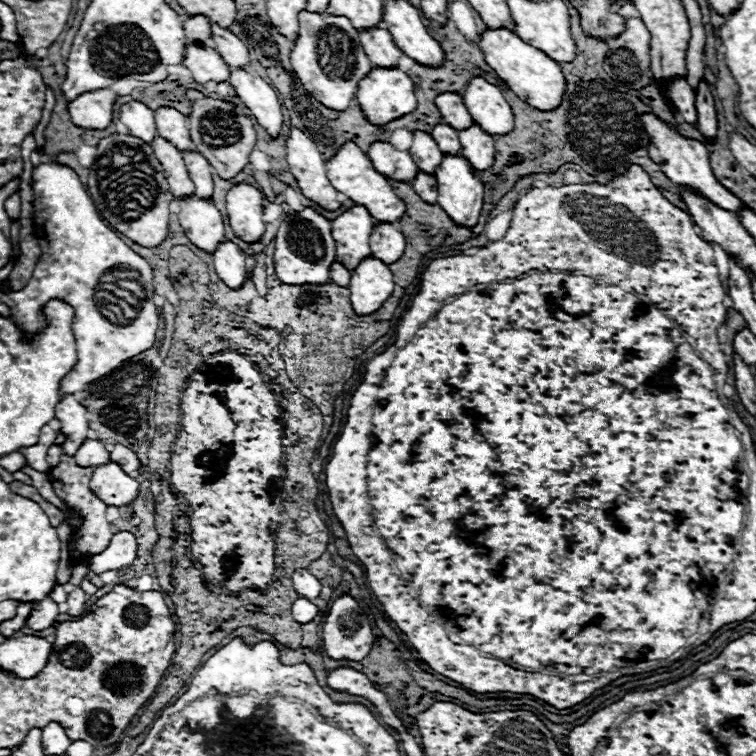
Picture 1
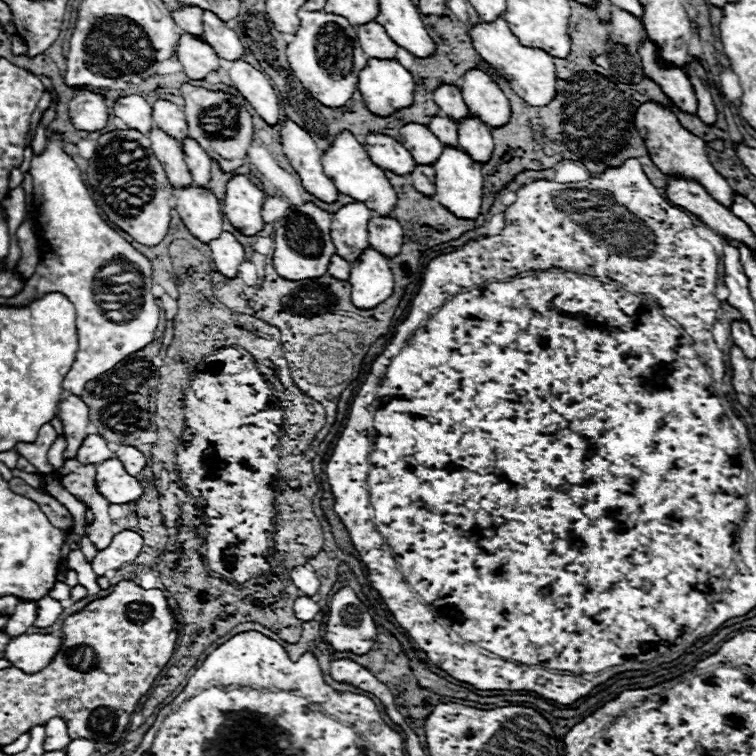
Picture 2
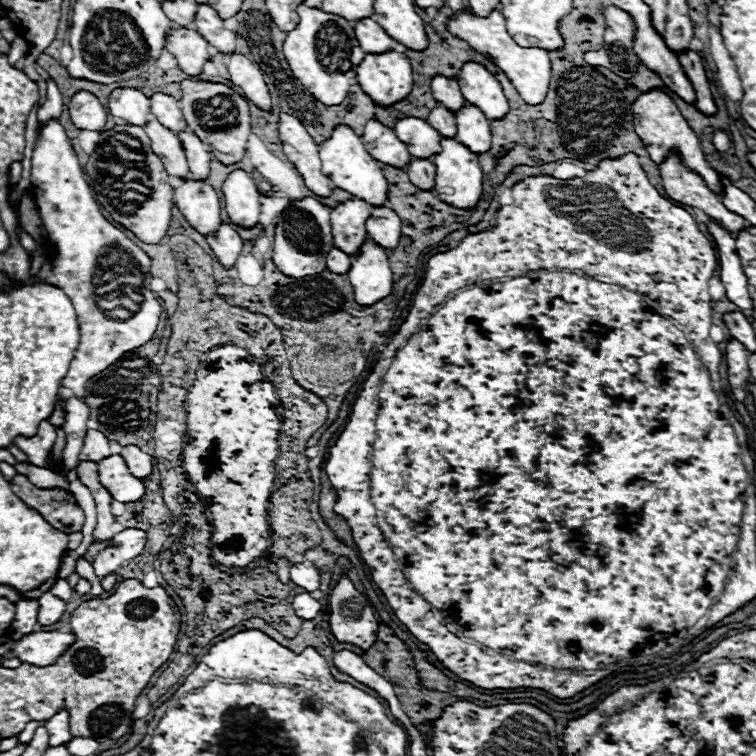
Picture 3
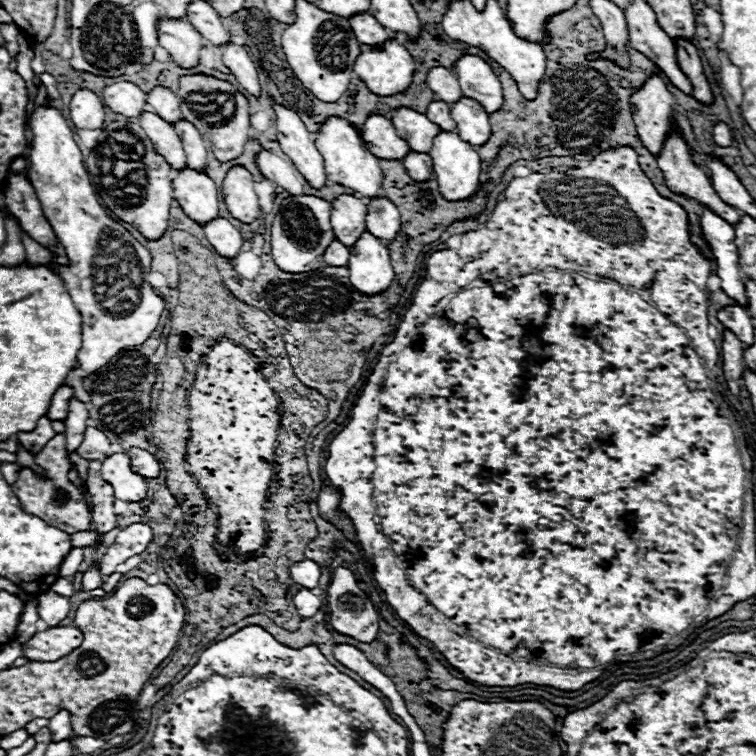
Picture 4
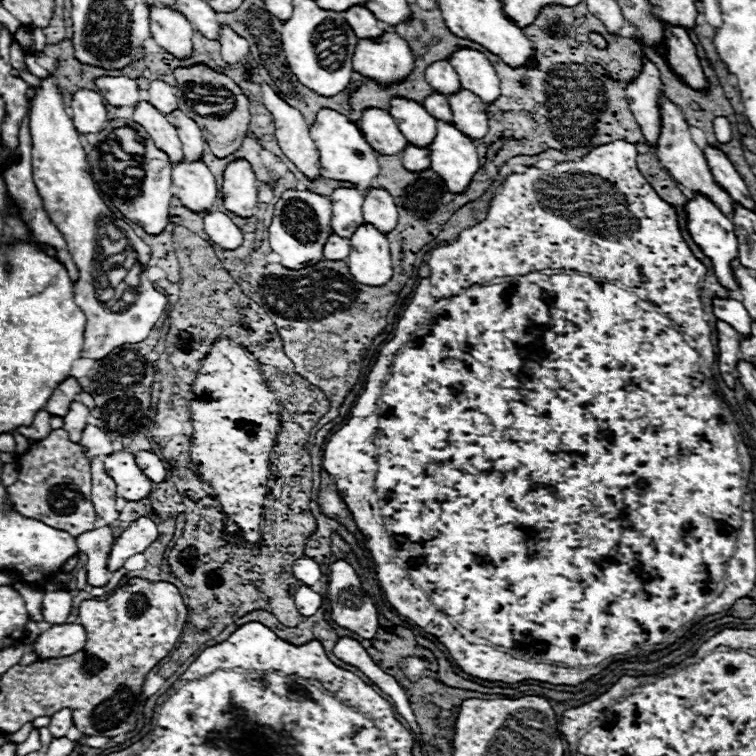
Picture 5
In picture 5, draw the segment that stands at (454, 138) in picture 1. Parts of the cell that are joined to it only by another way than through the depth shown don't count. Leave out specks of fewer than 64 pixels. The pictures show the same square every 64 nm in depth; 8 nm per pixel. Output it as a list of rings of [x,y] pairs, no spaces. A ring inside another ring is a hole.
[[[432,92],[430,96],[426,96],[424,108],[428,108],[428,114],[436,116],[438,120],[448,120],[448,122],[452,122],[452,110],[450,110],[450,104],[448,104],[448,100],[444,98],[444,94]]]

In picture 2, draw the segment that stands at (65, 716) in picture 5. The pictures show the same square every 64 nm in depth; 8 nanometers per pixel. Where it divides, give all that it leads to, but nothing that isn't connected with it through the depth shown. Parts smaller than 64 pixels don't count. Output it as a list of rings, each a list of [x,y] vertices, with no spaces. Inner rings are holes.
[[[52,718],[44,724],[46,728],[46,740],[44,740],[44,750],[64,750],[70,744],[70,736],[68,736],[68,728],[66,722],[62,718]]]

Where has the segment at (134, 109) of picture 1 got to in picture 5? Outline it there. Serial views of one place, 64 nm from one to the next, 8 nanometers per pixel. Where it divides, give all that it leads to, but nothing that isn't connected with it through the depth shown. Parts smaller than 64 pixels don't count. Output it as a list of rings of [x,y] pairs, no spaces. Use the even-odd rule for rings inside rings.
[[[98,76],[94,84],[100,88],[100,94],[112,106],[130,106],[138,104],[138,86],[132,78],[126,76]]]

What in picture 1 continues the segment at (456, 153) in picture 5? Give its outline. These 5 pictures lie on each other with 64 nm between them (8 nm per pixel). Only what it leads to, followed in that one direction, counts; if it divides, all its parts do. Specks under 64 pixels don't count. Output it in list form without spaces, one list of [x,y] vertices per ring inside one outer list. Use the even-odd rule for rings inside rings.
[[[444,154],[440,166],[436,168],[436,184],[438,184],[438,204],[448,212],[448,216],[460,226],[474,226],[478,224],[480,210],[484,204],[484,186],[480,180],[480,172],[470,166],[470,162],[456,154]]]

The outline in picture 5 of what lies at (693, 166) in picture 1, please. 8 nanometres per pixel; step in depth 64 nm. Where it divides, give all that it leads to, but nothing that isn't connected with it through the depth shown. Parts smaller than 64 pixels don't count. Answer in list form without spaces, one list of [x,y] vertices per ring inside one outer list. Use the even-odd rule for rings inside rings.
[[[642,56],[642,72],[636,80],[626,84],[626,100],[638,122],[642,136],[656,144],[660,132],[660,110],[658,110],[658,92],[662,82],[658,78],[658,68],[646,56]]]

